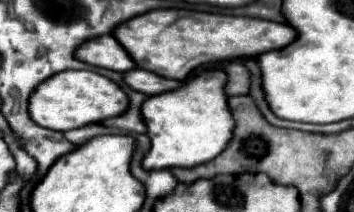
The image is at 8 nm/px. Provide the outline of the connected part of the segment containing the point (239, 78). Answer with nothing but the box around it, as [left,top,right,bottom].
[220,61,250,95]

